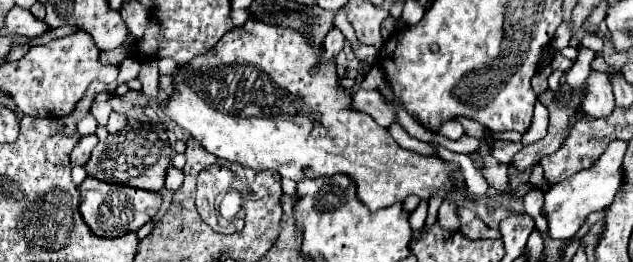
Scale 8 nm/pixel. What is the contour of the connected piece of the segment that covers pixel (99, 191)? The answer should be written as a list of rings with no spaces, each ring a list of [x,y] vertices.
[[[85,178],[79,186],[81,190],[81,216],[89,230],[93,230],[99,238],[119,238],[129,232],[137,232],[143,224],[147,224],[157,210],[161,208],[163,196],[159,192],[147,192],[131,186],[119,186],[119,184],[107,184],[99,182],[95,178]]]

